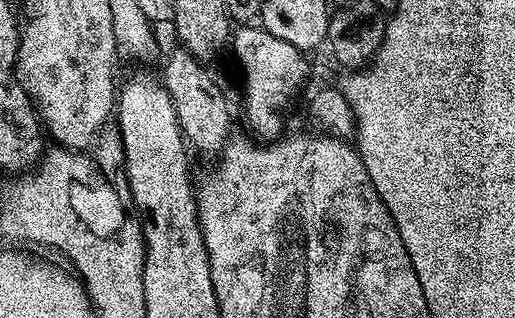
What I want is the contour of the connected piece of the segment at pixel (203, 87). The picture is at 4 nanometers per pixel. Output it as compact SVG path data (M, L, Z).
M176 49L168 56L167 63L163 66L162 84L173 100L173 108L177 112L184 139L194 149L196 146L203 154L218 155L227 145L229 135L232 133L230 132L231 114L227 111L227 98L202 61L195 58L187 49Z

